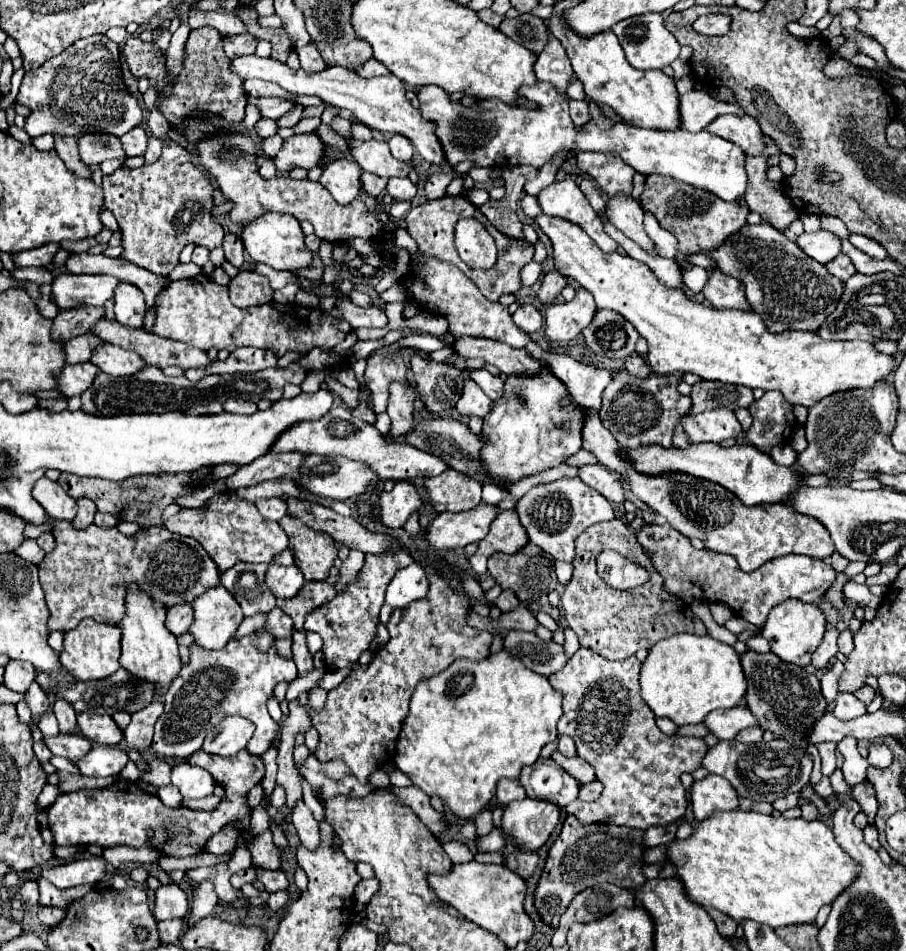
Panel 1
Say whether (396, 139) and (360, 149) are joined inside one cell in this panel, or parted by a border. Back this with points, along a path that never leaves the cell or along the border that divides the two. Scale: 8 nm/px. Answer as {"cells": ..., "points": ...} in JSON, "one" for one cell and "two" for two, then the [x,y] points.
{"cells":"two","points":[[387,140],[390,148],[390,153],[393,155],[393,158],[395,158],[395,160],[402,162],[404,165],[408,165],[408,163],[414,162]]}

